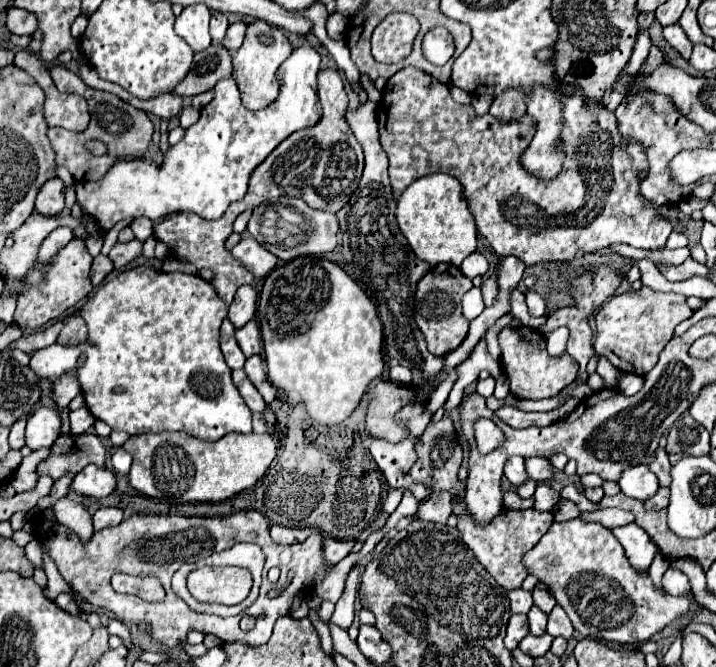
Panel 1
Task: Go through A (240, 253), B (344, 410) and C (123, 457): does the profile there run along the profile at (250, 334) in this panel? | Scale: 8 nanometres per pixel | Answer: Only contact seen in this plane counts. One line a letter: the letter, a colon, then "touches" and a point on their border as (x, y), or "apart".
A: apart
B: touches (259, 326)
C: apart

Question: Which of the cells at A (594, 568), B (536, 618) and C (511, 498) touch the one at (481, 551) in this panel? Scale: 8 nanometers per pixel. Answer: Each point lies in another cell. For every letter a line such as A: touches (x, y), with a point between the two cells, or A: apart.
A: touches (533, 547)
B: apart
C: touches (518, 508)

